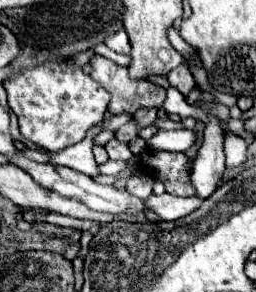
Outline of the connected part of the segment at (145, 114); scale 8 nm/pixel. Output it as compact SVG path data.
M141 107L141 109L137 109L135 111L135 121L137 121L137 127L139 129L143 129L143 127L147 127L147 125L151 125L155 119L157 119L157 109L155 107L151 107L151 109L147 109L147 107Z

